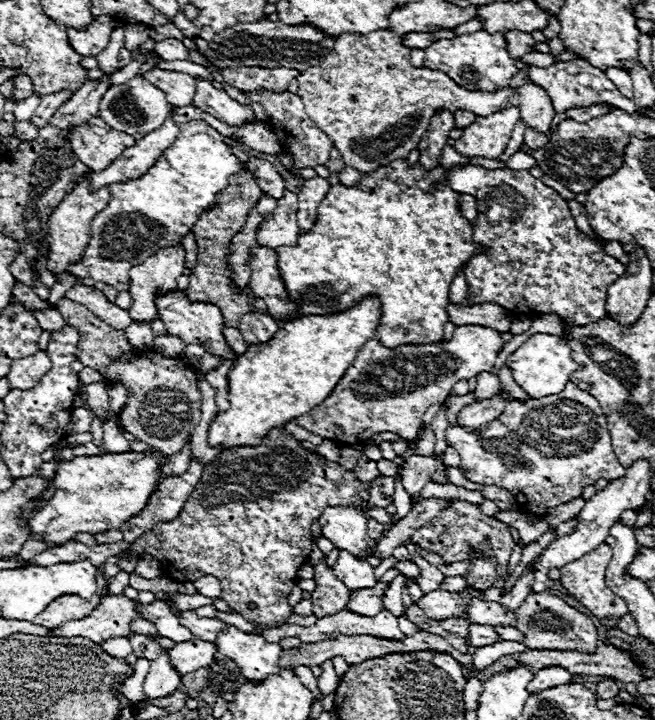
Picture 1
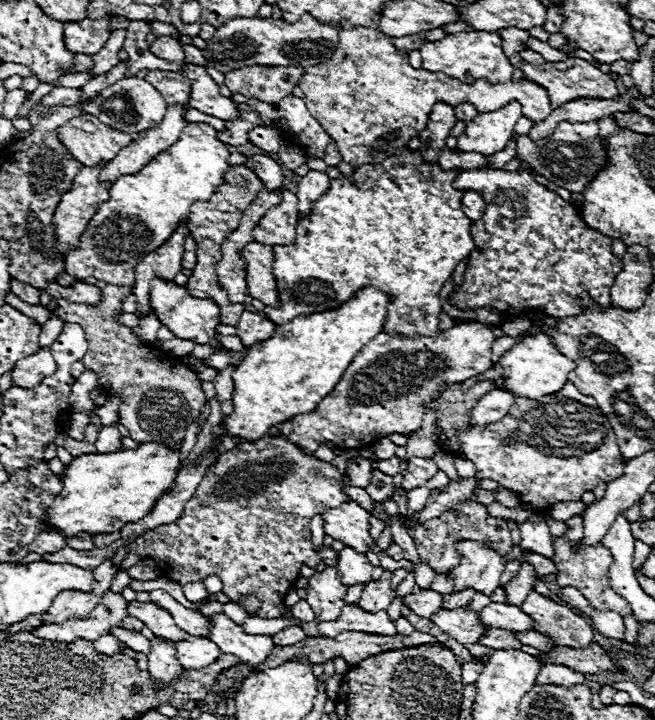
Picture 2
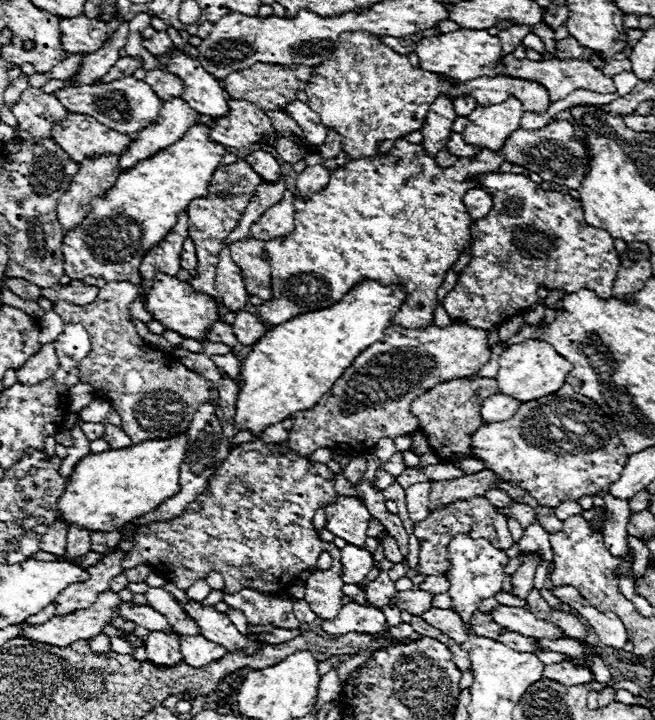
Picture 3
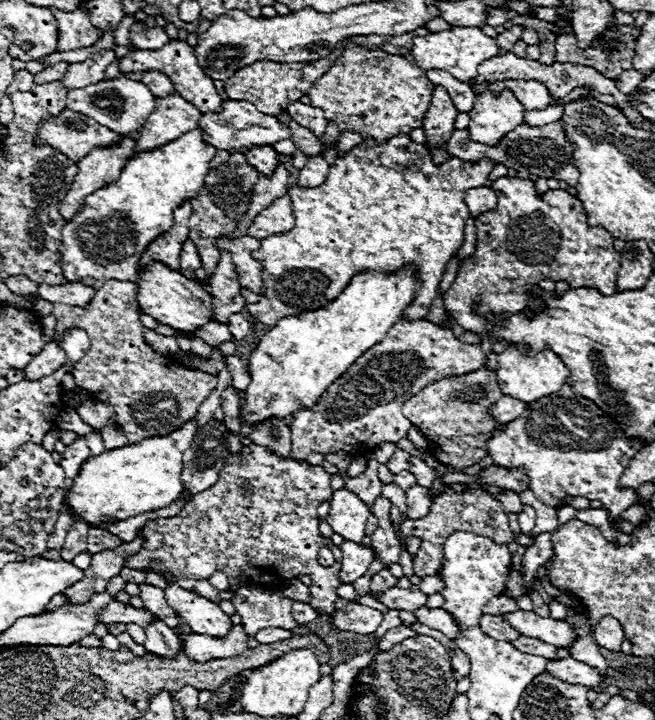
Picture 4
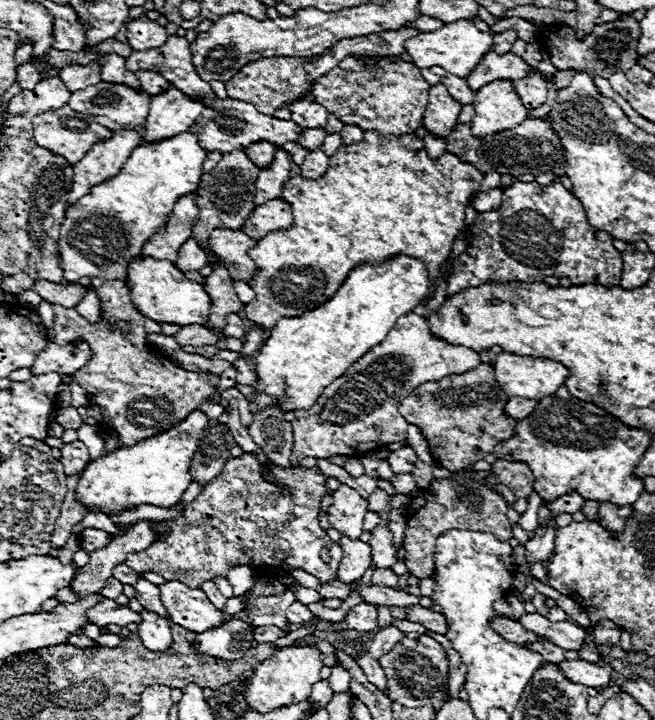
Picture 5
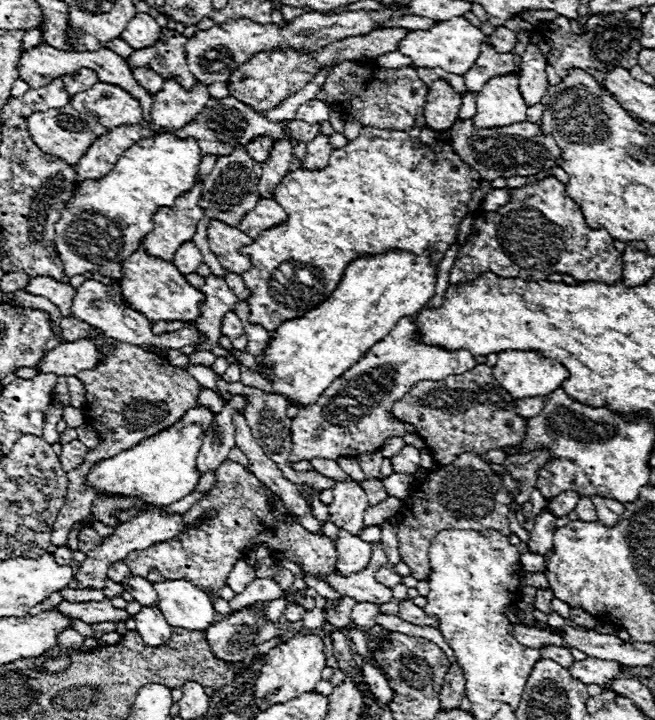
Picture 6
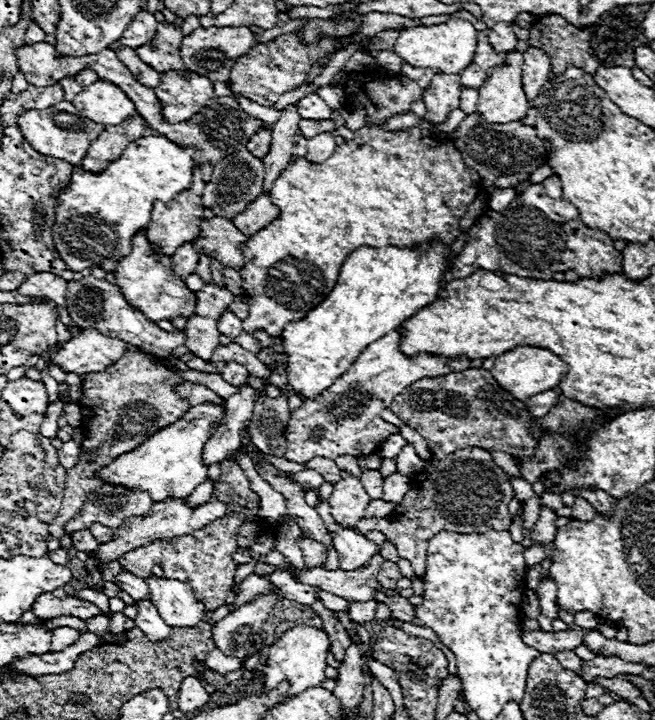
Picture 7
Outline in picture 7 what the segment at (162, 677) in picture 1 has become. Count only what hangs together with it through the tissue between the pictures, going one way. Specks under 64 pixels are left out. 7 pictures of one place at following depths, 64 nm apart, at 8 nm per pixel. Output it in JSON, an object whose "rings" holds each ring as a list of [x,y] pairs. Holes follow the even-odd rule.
{"rings":[[[138,600],[136,606],[138,606],[136,626],[146,634],[148,640],[164,640],[170,632],[170,626],[158,614],[154,604],[150,600]]]}

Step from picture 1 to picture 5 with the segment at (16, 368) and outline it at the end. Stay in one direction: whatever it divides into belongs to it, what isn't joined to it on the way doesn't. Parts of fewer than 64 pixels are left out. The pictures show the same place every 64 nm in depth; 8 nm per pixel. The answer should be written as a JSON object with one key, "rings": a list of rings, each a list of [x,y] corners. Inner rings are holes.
{"rings":[[[76,342],[76,344],[48,344],[36,358],[36,364],[32,366],[32,374],[64,374],[72,376],[72,372],[80,370],[88,360],[90,360],[90,346],[86,342]]]}

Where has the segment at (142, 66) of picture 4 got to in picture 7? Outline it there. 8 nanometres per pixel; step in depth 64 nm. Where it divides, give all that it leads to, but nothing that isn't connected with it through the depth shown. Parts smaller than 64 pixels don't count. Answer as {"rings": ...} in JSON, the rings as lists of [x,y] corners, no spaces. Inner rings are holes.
{"rings":[[[158,22],[156,36],[148,44],[142,44],[140,48],[136,48],[136,54],[140,56],[142,62],[156,68],[156,72],[186,70],[182,58],[178,56],[182,38],[184,38],[184,34],[182,34],[180,26],[168,24],[168,22]]]}

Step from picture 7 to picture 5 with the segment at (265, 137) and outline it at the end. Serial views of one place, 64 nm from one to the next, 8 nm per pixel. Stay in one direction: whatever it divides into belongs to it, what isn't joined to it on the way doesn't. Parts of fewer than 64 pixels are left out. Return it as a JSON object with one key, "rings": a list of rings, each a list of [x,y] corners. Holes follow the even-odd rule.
{"rings":[[[266,140],[260,144],[250,144],[248,148],[244,148],[246,156],[260,168],[270,166],[270,162],[274,158],[274,150],[276,150],[276,146],[272,142],[266,142]]]}

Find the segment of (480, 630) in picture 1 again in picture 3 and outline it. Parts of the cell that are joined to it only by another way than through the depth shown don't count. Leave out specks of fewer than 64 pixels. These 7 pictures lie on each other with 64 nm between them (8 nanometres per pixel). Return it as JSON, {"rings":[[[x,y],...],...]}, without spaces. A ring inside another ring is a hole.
{"rings":[[[506,632],[506,634],[498,636],[496,640],[502,642],[502,644],[506,644],[506,646],[510,646],[512,650],[518,650],[518,652],[532,652],[532,654],[534,652],[540,652],[538,644],[532,638],[522,636],[522,634],[516,634],[516,632]]]}

